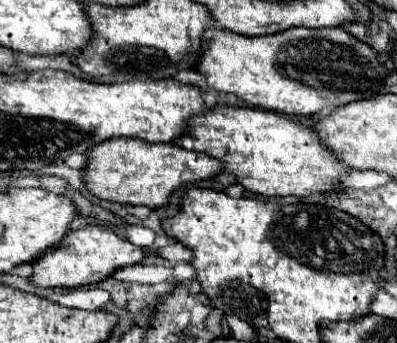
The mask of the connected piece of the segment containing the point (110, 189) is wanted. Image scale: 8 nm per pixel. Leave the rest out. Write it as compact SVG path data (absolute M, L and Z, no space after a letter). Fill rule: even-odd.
M111 138L89 150L83 182L87 190L101 200L131 206L141 204L155 210L167 204L169 194L175 188L197 180L209 180L217 172L221 172L219 160L207 158L201 152L181 150L177 144L149 144L139 138Z

